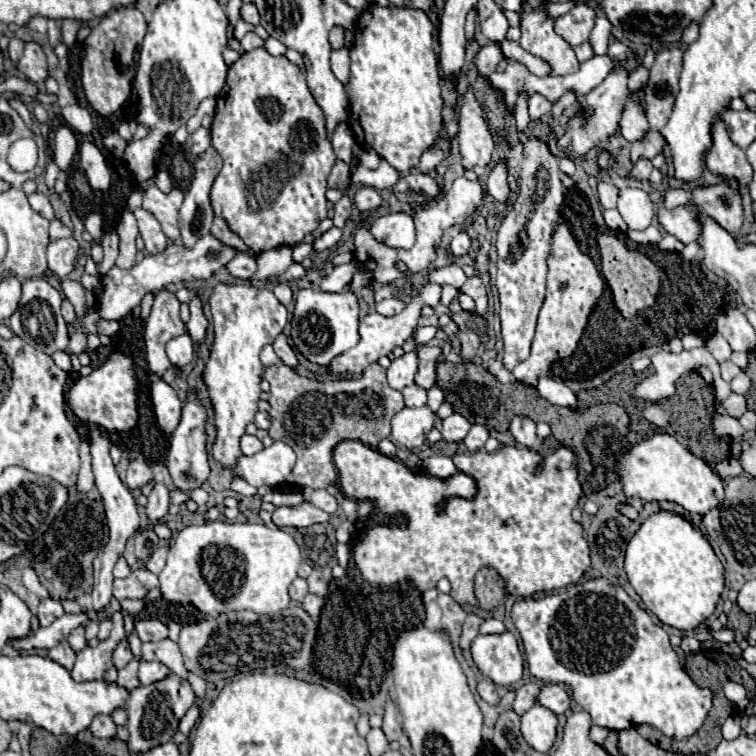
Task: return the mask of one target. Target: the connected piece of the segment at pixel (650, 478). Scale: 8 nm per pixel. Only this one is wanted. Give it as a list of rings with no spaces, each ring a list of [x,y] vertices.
[[[657,433],[651,439],[629,447],[617,457],[617,469],[623,491],[629,499],[641,497],[647,501],[675,501],[689,513],[705,515],[715,509],[723,497],[723,481],[711,471],[711,467],[667,433]]]

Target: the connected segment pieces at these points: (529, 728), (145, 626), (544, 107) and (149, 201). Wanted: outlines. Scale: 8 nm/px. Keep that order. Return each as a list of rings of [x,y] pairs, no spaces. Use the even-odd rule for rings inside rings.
[[[533,705],[521,715],[521,735],[535,751],[547,753],[557,735],[557,717],[549,709]]]
[[[157,619],[135,621],[135,631],[141,641],[161,641],[167,637],[167,627]]]
[[[535,93],[531,99],[529,99],[529,116],[531,119],[539,119],[543,115],[548,113],[548,109],[552,108],[553,103],[545,97],[541,97],[539,93]]]
[[[153,185],[145,197],[143,197],[143,209],[153,213],[163,229],[163,233],[171,239],[179,239],[179,227],[177,227],[177,213],[183,203],[183,193],[179,189],[173,189],[169,195],[165,195],[157,185]]]

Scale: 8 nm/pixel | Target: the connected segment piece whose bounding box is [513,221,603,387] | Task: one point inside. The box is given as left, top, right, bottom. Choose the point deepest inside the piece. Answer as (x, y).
(573, 284)

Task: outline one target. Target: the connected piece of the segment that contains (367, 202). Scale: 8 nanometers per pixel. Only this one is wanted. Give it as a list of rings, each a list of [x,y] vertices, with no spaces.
[[[359,187],[355,191],[353,203],[359,211],[373,211],[381,205],[381,195],[373,187]]]

